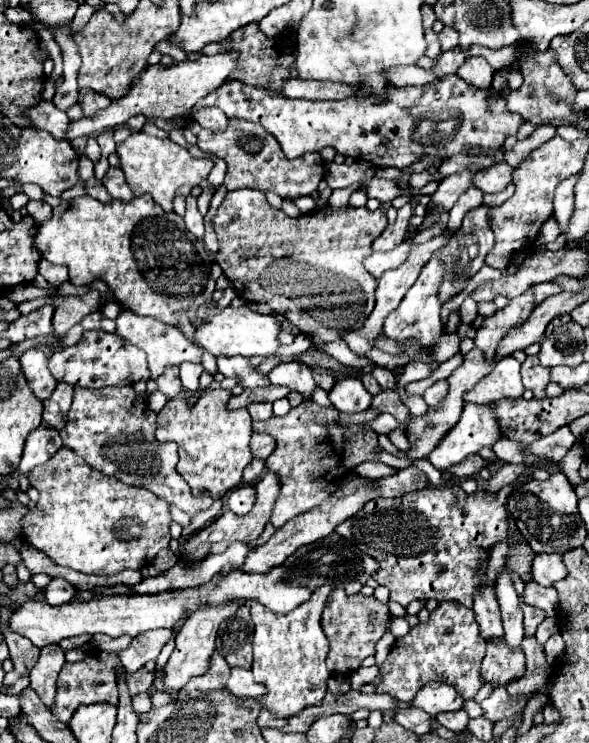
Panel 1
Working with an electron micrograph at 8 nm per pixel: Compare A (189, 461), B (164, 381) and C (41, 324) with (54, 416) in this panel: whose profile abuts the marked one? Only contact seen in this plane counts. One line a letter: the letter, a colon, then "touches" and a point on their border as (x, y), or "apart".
A: apart
B: apart
C: apart

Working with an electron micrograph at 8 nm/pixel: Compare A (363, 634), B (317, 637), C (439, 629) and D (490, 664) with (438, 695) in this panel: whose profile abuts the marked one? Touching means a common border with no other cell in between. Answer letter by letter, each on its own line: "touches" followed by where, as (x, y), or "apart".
A: apart
B: apart
C: touches (445, 683)
D: apart

